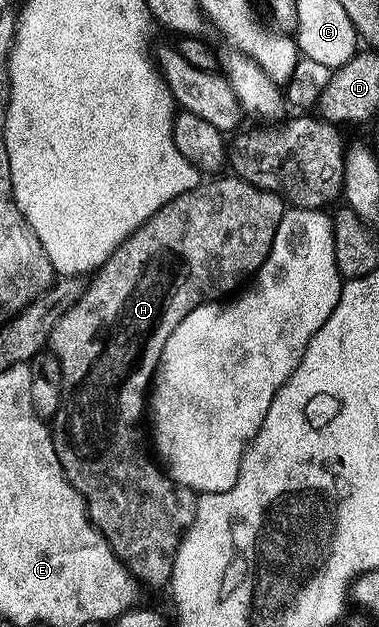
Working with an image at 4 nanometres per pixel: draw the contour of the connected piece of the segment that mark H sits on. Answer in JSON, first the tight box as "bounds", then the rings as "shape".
{"bounds":[47,173,287,587],"shape":[[[232,173],[226,175],[226,179],[213,177],[210,178],[213,179],[210,183],[208,181],[198,183],[195,189],[185,191],[179,197],[175,197],[167,205],[160,207],[148,221],[141,224],[140,227],[136,227],[97,268],[92,278],[86,282],[85,291],[82,295],[54,321],[54,328],[51,329],[47,344],[48,350],[52,351],[53,356],[59,361],[59,369],[61,370],[59,382],[63,396],[63,411],[64,414],[69,414],[70,447],[69,452],[64,452],[61,467],[65,470],[69,484],[85,499],[85,507],[89,510],[89,519],[96,525],[102,537],[109,542],[109,547],[117,554],[117,558],[125,564],[125,568],[131,572],[134,579],[142,584],[150,583],[153,587],[161,587],[164,583],[166,586],[172,580],[173,558],[177,555],[181,539],[187,534],[189,526],[193,523],[193,518],[197,512],[198,496],[188,487],[174,483],[155,462],[154,456],[147,446],[147,431],[146,428],[145,431],[141,428],[141,418],[144,415],[146,418],[147,415],[147,392],[150,390],[153,376],[157,373],[157,366],[161,364],[161,354],[167,345],[167,337],[171,337],[175,325],[179,325],[179,321],[183,321],[183,317],[187,317],[187,313],[191,313],[202,303],[220,300],[222,297],[236,292],[242,286],[240,283],[245,278],[248,280],[250,277],[256,276],[257,271],[263,265],[263,261],[269,256],[269,250],[275,241],[275,229],[279,229],[279,221],[287,209],[285,200],[280,199],[275,193],[259,189],[255,185],[237,178]]]}

